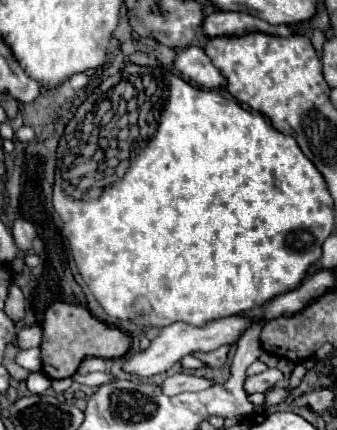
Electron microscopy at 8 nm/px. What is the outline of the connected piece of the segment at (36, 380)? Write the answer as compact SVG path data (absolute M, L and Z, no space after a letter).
M31 374L27 378L27 388L29 388L31 394L43 394L49 386L51 386L51 380L41 376L41 374Z

